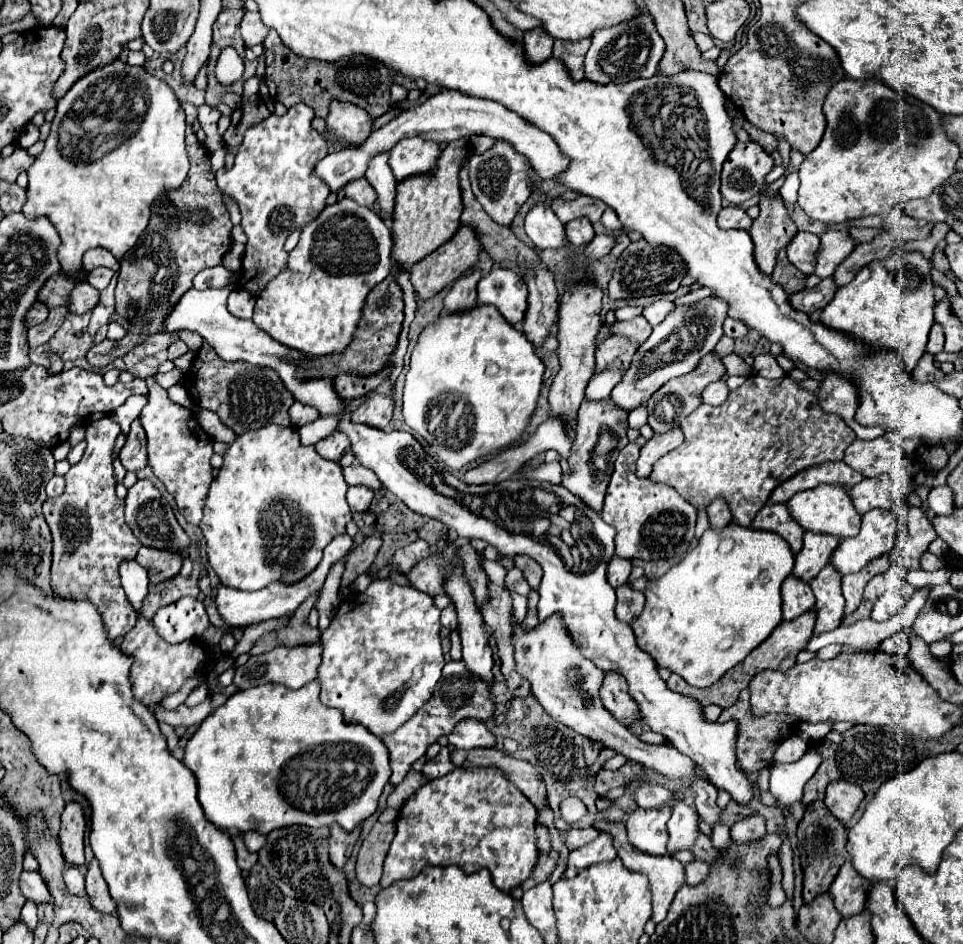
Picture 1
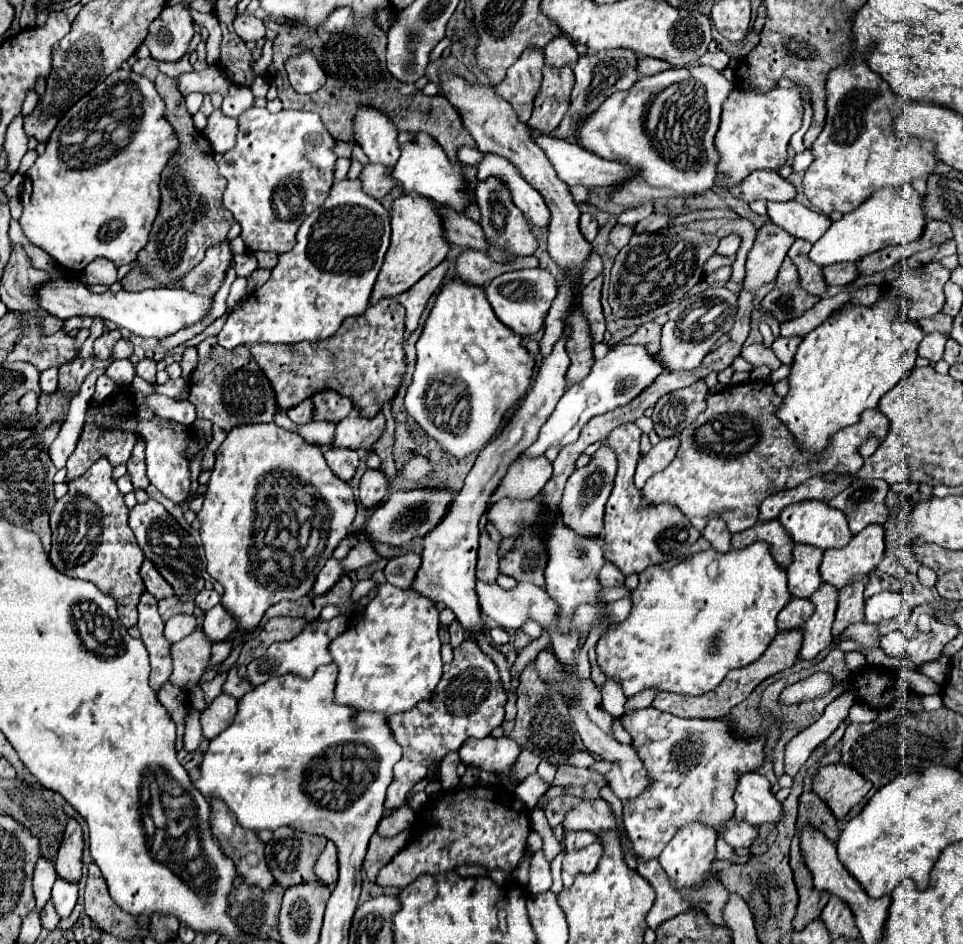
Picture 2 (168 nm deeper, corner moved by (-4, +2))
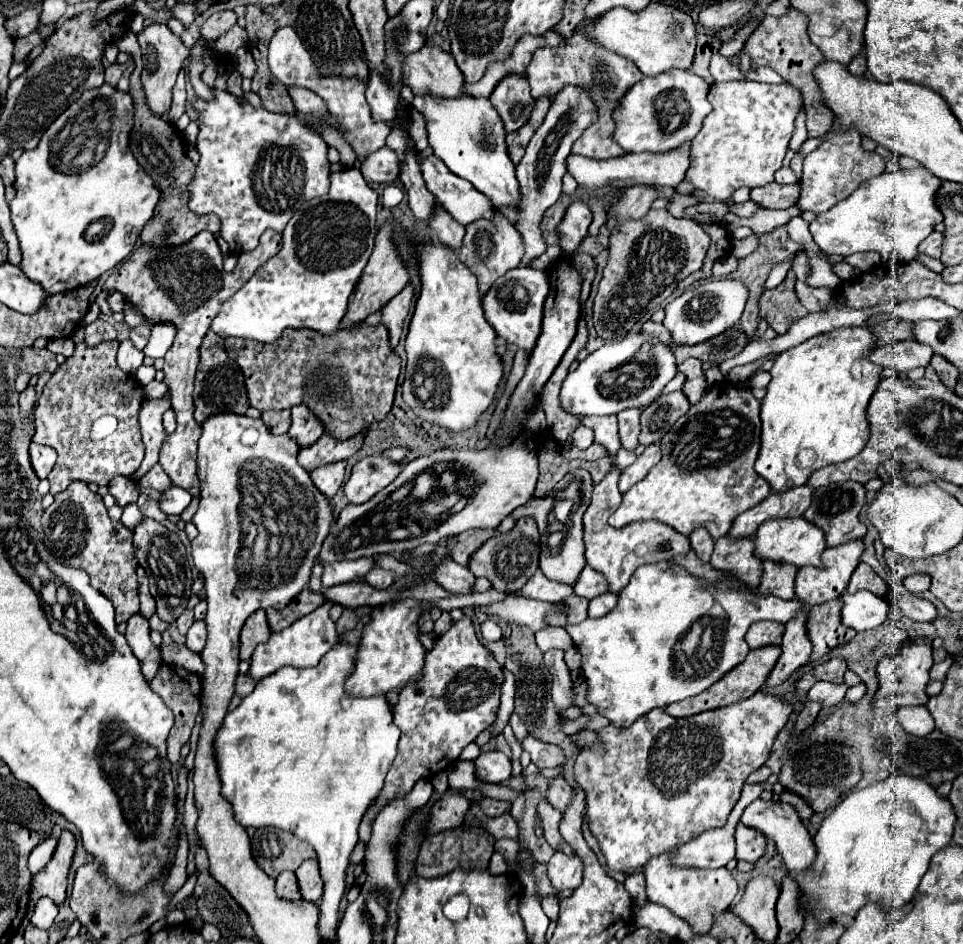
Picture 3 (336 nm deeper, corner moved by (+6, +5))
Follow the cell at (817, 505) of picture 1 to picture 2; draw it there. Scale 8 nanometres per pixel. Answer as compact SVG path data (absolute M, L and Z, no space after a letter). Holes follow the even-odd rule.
M827 501L793 503L781 511L779 521L795 543L809 543L825 551L845 547L853 537L847 515Z

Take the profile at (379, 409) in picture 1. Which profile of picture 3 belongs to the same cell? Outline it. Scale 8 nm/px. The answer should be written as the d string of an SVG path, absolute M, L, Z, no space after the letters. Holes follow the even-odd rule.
M323 434L317 440L317 444L309 446L309 448L303 448L299 452L297 462L307 472L313 472L319 466L325 466L325 464L331 464L331 462L339 462L339 460L351 458L361 448L361 442L363 442L363 434L353 436L353 438L345 440L345 442L335 442L329 434Z

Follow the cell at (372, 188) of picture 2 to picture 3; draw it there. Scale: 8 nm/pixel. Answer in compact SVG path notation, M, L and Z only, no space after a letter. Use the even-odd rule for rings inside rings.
M383 146L363 160L361 172L363 178L369 182L391 184L399 178L399 158L391 148Z

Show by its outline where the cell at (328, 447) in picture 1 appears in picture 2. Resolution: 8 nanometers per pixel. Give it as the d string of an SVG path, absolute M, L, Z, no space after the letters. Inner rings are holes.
M329 447L323 451L323 455L331 471L335 471L335 475L339 475L341 479L349 481L355 475L355 469L359 465L359 453L355 449Z

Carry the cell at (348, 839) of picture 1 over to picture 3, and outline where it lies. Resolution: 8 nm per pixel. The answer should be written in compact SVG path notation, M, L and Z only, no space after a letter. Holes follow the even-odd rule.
M309 860L309 862L301 864L295 870L295 876L297 876L297 882L299 882L301 898L307 900L307 902L317 902L323 894L323 884L321 884L317 860Z

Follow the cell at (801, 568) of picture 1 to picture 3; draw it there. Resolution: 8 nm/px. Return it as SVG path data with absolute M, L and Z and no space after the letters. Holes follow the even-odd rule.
M763 562L761 582L757 586L757 596L777 596L781 600L793 600L793 580L797 568L789 568L789 564L773 564Z

